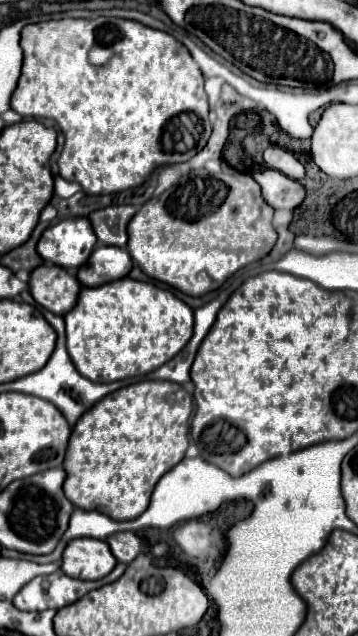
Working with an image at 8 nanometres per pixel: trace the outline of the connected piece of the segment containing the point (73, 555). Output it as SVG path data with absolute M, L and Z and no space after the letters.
M86 537L86 539L72 539L66 545L60 569L70 577L96 581L108 575L116 563L118 561L114 559L106 541Z

